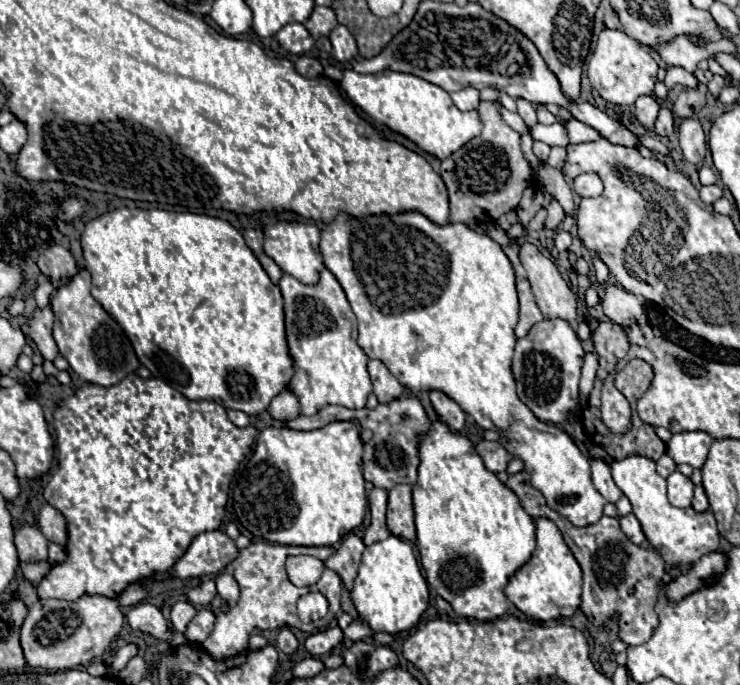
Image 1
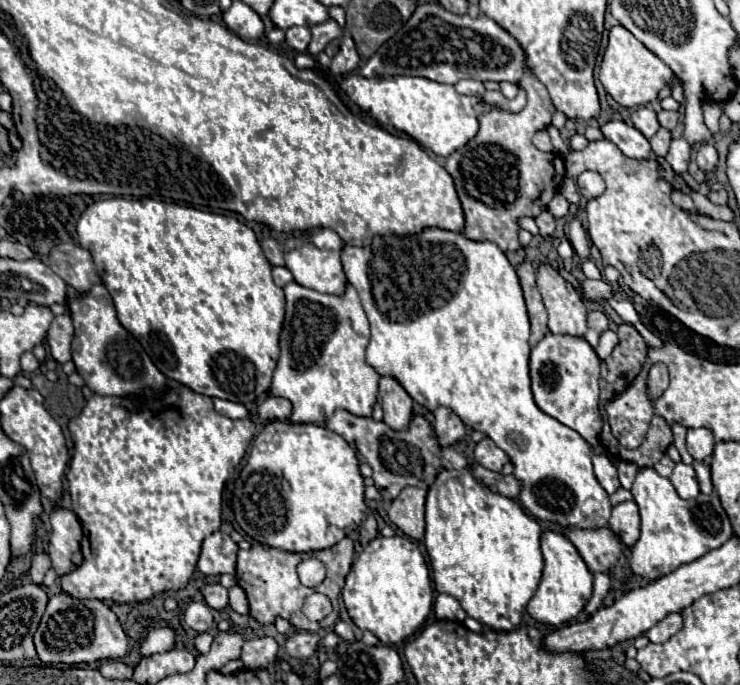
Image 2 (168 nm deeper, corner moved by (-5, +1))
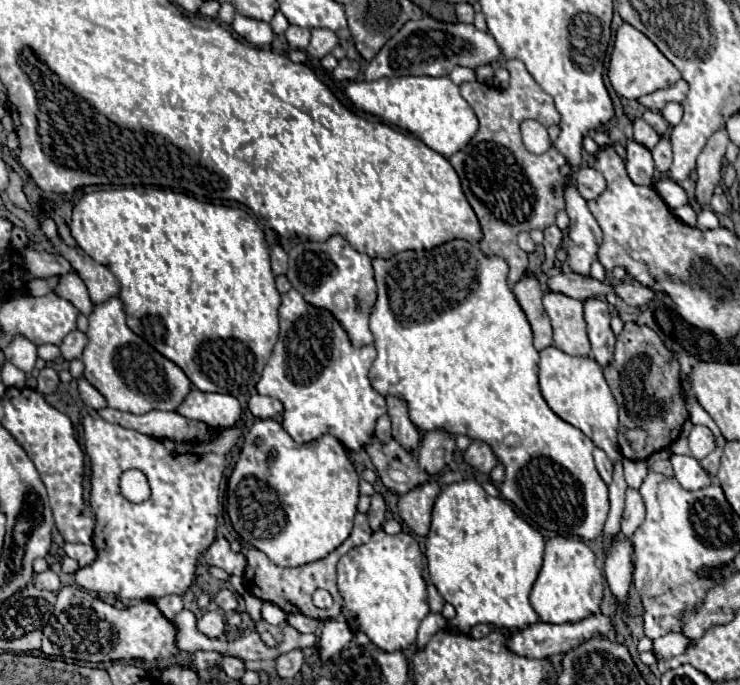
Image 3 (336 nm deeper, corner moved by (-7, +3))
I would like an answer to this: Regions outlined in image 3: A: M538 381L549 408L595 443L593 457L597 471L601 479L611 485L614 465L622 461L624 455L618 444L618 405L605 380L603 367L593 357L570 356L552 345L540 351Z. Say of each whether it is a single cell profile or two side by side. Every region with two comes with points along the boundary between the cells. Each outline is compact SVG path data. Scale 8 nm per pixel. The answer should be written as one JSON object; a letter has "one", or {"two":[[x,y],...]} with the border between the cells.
{"A":{"two":[[596,447],[599,447],[614,464]]}}

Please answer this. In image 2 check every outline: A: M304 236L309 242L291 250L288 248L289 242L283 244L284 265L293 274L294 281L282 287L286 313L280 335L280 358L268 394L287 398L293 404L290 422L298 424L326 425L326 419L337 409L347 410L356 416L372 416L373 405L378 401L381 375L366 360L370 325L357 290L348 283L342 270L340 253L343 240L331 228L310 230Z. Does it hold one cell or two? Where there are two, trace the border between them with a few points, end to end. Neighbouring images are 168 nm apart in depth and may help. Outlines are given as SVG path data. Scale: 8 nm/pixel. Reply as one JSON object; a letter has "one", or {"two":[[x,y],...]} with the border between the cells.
{"A":{"two":[[294,281],[316,291],[336,294],[341,293],[344,285],[347,283]]}}

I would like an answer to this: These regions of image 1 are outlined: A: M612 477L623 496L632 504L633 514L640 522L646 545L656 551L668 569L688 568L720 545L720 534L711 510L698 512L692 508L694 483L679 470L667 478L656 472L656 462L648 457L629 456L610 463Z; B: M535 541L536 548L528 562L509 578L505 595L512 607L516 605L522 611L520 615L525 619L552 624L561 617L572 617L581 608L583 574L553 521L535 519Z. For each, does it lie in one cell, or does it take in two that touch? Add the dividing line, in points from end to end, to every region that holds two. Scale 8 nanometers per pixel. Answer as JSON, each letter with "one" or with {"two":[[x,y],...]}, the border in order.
{"A":{"two":[[667,478],[666,496],[669,502],[673,506],[678,507],[691,506]]},"B":"one"}

